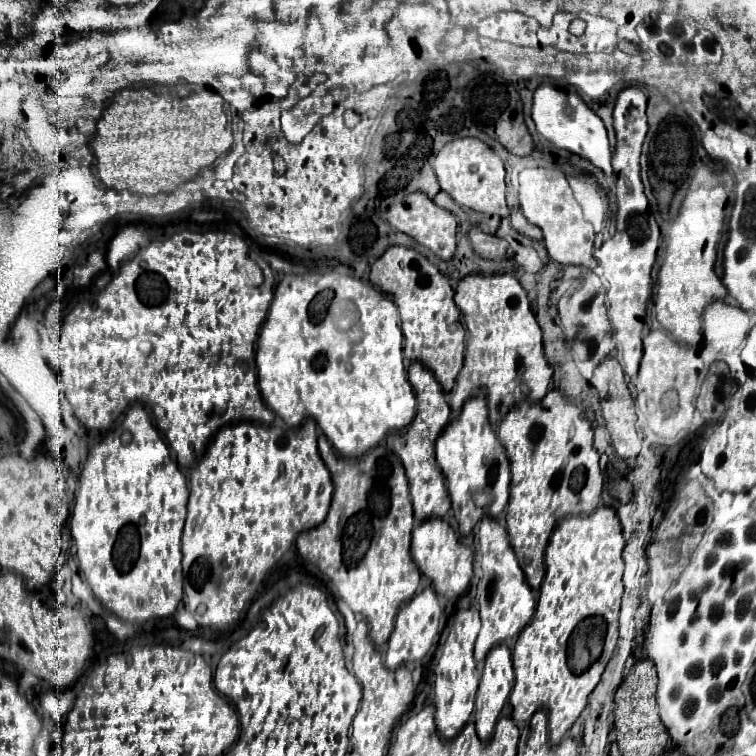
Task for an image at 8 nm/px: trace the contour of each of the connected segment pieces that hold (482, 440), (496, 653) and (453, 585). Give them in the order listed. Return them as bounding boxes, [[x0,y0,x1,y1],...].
[[436,390,510,536],[474,644,514,742],[412,518,474,598]]

